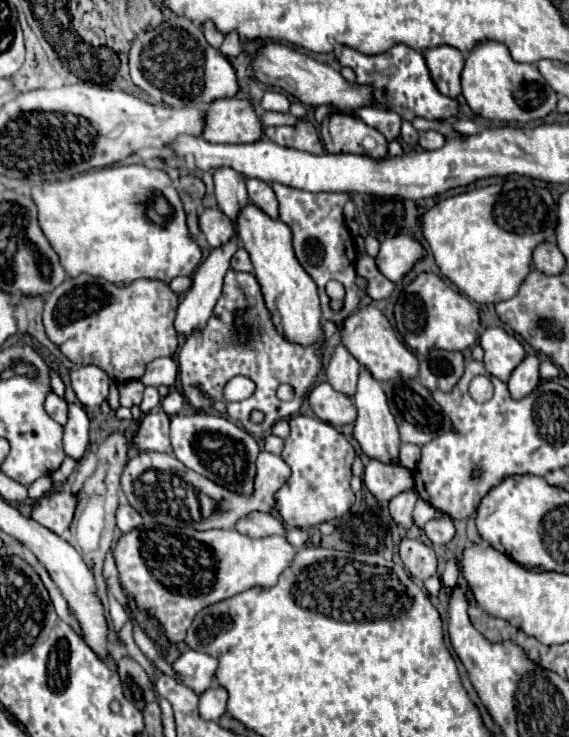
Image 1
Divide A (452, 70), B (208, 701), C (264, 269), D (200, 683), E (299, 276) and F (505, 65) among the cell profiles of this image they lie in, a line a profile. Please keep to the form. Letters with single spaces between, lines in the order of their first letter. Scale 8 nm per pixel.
A
B
C E
D
F

